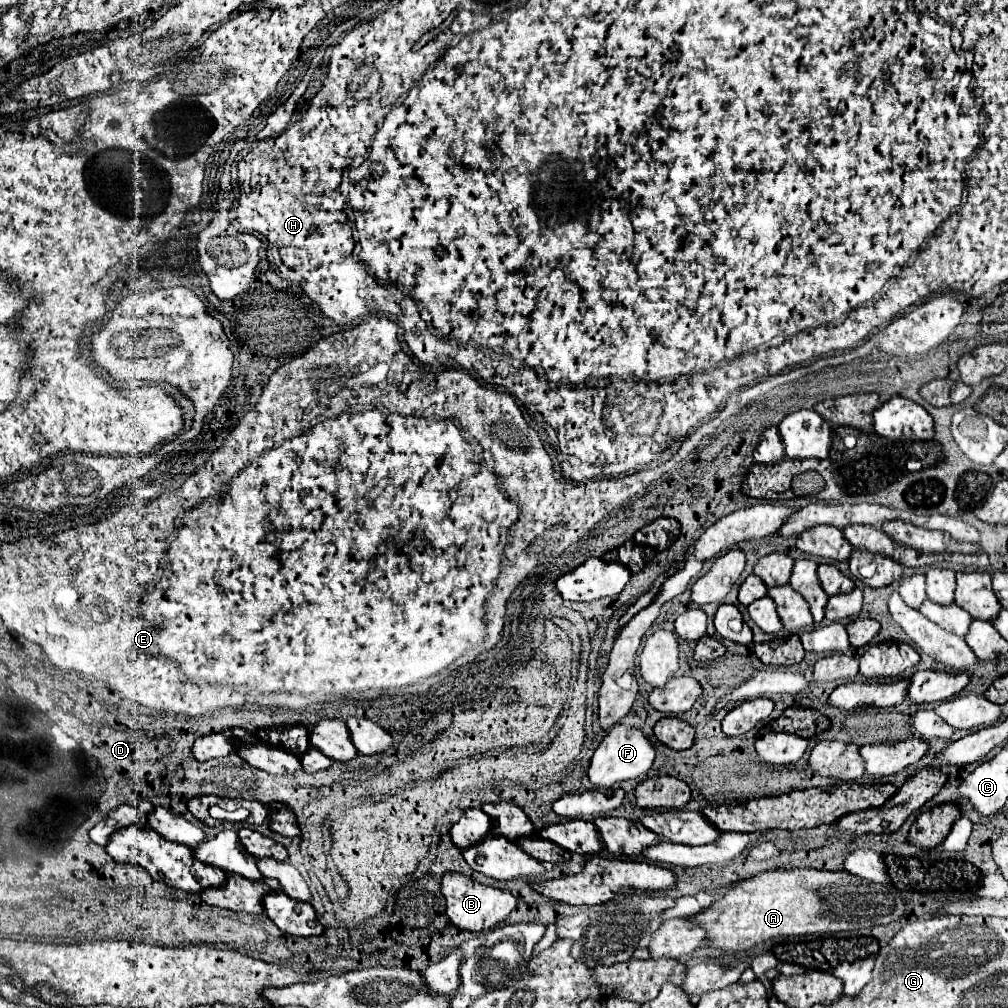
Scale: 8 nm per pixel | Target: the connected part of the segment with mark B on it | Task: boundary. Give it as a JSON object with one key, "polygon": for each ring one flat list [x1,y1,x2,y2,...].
{"polygon":[[451,872,451,874,443,876,441,892,443,892,445,900,447,900,447,916,449,916,449,920,457,928,469,930,469,932,487,932,487,930,495,928,517,906,515,896,511,896,509,892,497,890,497,888,491,888,491,886,483,886,479,882,469,880,467,876,463,876,459,872]]}

